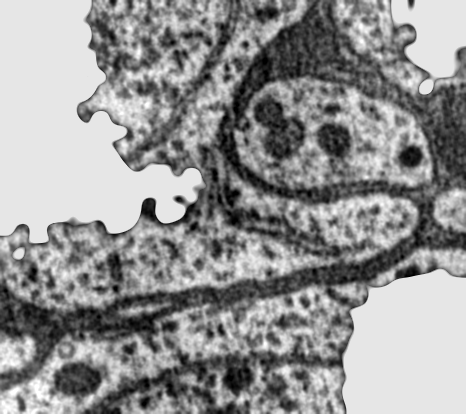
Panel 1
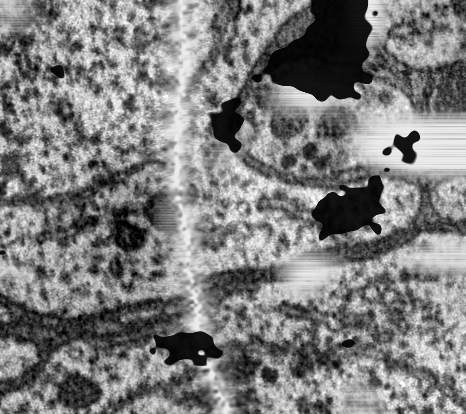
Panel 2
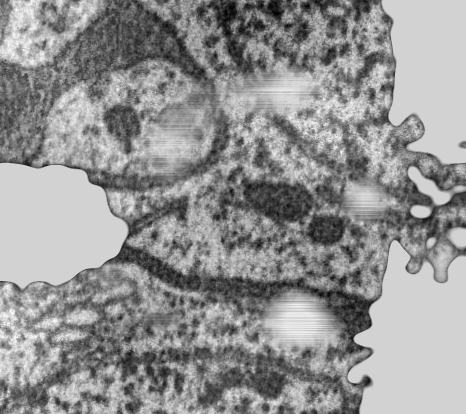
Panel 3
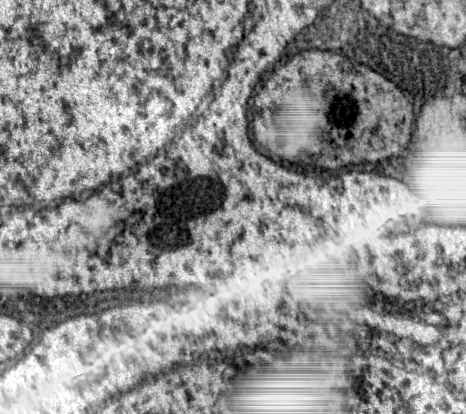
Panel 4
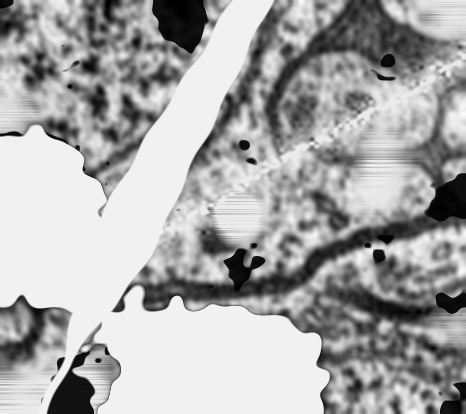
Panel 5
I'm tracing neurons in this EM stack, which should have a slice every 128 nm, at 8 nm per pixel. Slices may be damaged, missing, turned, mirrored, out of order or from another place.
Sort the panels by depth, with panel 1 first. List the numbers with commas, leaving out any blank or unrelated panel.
1, 2, 3, 4, 5

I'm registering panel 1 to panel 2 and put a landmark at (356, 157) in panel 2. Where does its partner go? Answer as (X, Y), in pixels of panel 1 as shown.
(357, 166)

